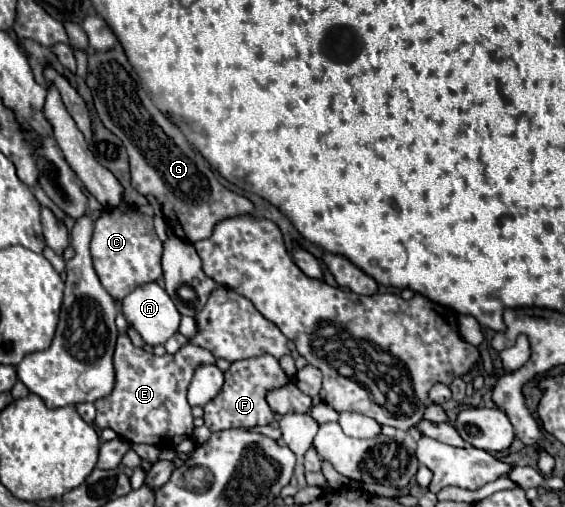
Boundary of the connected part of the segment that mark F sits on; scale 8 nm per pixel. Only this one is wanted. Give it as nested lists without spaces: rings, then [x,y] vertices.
[[[259,355],[253,359],[241,359],[231,363],[231,367],[225,371],[225,383],[221,391],[217,393],[217,399],[211,399],[203,411],[205,425],[211,431],[223,431],[223,429],[233,429],[233,427],[263,427],[271,425],[275,421],[275,413],[271,411],[267,403],[267,393],[279,387],[285,387],[293,383],[293,377],[289,377],[279,361],[273,355]]]

